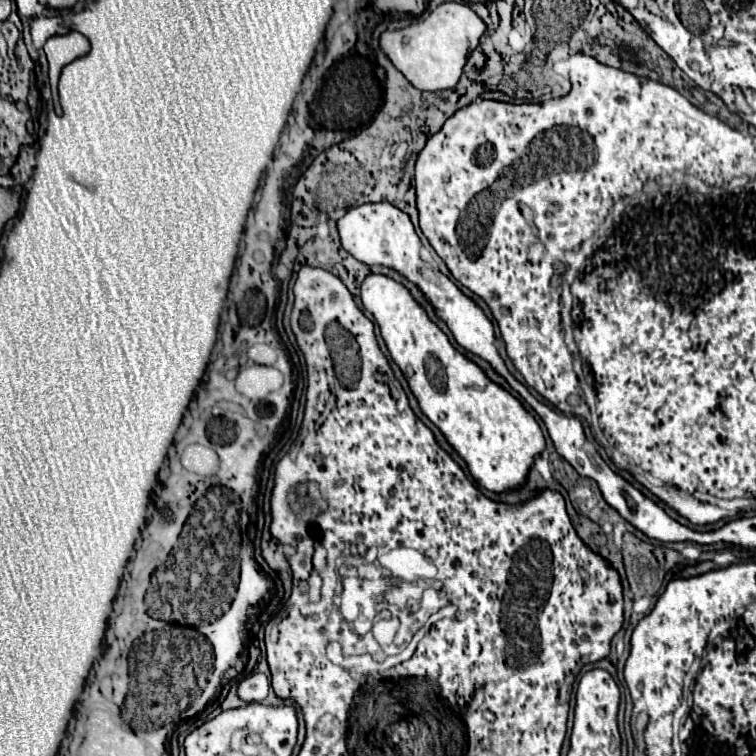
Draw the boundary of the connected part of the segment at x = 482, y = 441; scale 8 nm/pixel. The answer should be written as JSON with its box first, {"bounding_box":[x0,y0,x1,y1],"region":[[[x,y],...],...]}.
{"bounding_box":[361,274,545,492],"region":[[[369,274],[361,284],[361,300],[365,310],[369,310],[381,328],[381,336],[393,362],[401,368],[411,392],[415,394],[421,412],[445,434],[447,442],[457,450],[457,454],[467,462],[469,472],[479,482],[479,486],[491,492],[503,492],[517,488],[525,482],[533,458],[545,450],[545,438],[537,420],[523,408],[523,404],[511,396],[503,386],[495,384],[483,368],[473,360],[465,358],[453,348],[445,332],[427,316],[425,308],[411,296],[411,292],[385,274]]]}

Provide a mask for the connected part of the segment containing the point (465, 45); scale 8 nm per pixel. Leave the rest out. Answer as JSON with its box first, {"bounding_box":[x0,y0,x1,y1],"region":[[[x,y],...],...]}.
{"bounding_box":[379,2,485,92],"region":[[[443,2],[419,24],[411,24],[403,30],[383,32],[379,46],[383,54],[393,62],[393,66],[417,90],[437,92],[453,88],[459,82],[467,56],[477,48],[483,32],[485,32],[483,20],[467,4]]]}

